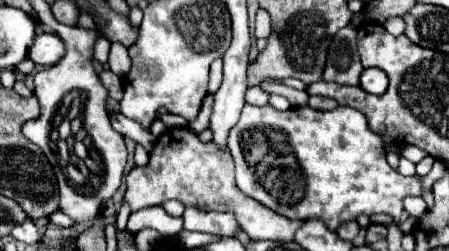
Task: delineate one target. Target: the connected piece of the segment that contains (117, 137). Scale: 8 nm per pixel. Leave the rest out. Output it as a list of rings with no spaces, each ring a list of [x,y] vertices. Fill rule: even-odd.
[[[57,20],[47,24],[47,30],[55,30],[65,46],[65,58],[35,74],[35,96],[41,104],[41,114],[21,126],[27,140],[37,144],[49,158],[57,182],[59,182],[59,210],[65,212],[75,224],[91,222],[105,200],[109,200],[121,184],[123,168],[127,162],[127,148],[123,136],[113,130],[107,114],[109,92],[101,84],[93,68],[93,46],[99,38],[97,30],[63,26]],[[83,130],[83,144],[77,144],[77,132]]]

